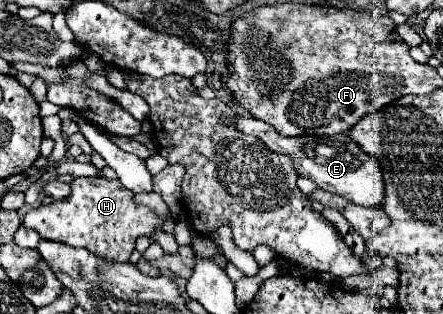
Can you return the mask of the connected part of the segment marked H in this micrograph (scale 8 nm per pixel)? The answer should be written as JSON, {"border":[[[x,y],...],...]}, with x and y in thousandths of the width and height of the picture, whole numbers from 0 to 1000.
{"border":[[[226,561],[172,567],[167,605],[153,631],[72,662],[50,694],[50,713],[81,732],[104,764],[203,790],[257,834],[284,834],[302,796],[307,758],[339,752],[348,726],[366,720],[366,694],[357,694],[339,662],[307,650],[298,637],[298,611],[275,599],[266,573]]]}

